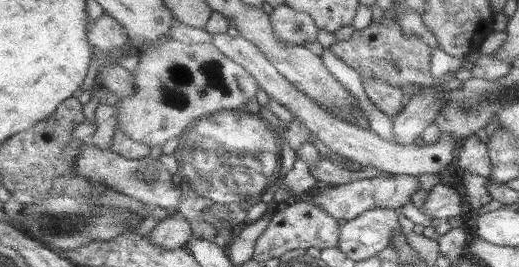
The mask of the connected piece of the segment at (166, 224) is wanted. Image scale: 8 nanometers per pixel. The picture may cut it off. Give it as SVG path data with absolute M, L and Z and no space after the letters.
M181 212L163 219L150 234L151 242L162 249L185 248L194 237L192 223Z

